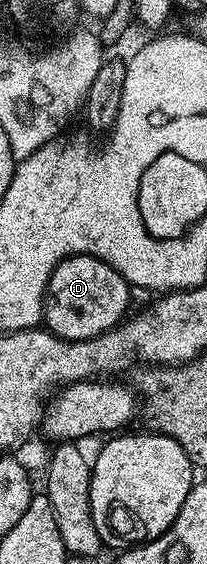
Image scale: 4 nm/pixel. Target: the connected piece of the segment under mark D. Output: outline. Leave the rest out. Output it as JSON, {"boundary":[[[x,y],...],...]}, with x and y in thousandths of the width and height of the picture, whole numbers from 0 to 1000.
{"boundary":[[[348,450],[295,459],[237,489],[208,518],[203,576],[319,606],[464,599],[599,569],[633,520],[638,509],[527,468],[425,450]]]}

